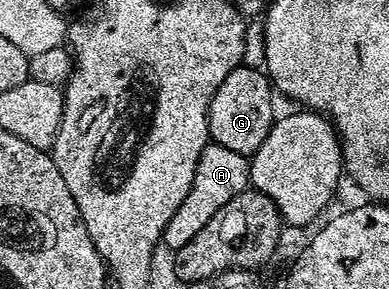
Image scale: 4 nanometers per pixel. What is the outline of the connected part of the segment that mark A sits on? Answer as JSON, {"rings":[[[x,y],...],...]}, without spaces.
{"rings":[[[208,142],[205,150],[201,150],[201,158],[197,162],[189,194],[185,194],[185,200],[181,202],[181,206],[177,206],[173,218],[169,218],[165,226],[162,243],[168,244],[171,250],[185,246],[185,242],[189,242],[189,238],[193,238],[193,234],[197,234],[197,230],[201,230],[201,226],[205,226],[205,222],[209,222],[209,218],[213,218],[213,214],[217,214],[217,210],[225,206],[225,202],[237,198],[237,194],[248,191],[250,179],[248,157],[233,150],[225,150],[225,146],[220,144]]]}

